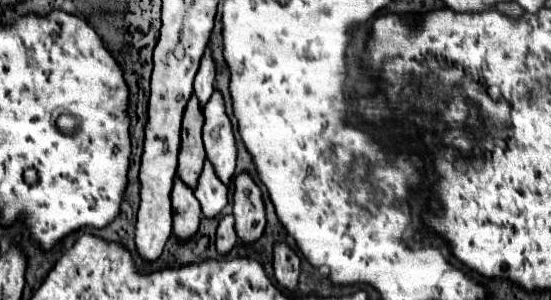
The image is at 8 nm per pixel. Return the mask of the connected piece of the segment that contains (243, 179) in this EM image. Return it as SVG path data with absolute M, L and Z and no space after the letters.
M248 174L236 176L236 192L234 192L234 230L242 244L254 244L266 224L264 204L260 196L260 188Z

